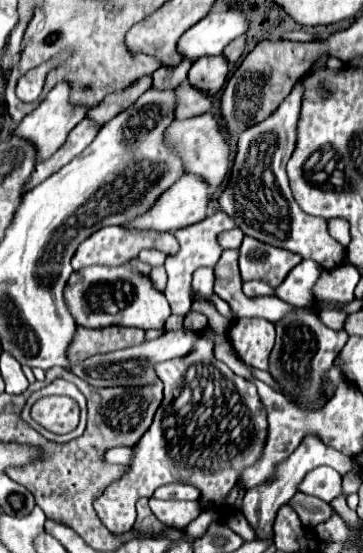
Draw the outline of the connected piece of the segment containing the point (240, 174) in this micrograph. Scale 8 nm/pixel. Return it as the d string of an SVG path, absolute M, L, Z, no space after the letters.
M296 84L292 94L280 104L278 112L274 112L270 120L264 120L254 128L246 128L246 132L238 136L230 180L220 194L218 204L246 236L252 236L270 246L286 248L300 254L302 258L318 262L326 270L332 270L342 264L344 256L347 255L346 248L328 234L328 222L324 218L316 218L300 210L288 188L286 162L292 156L296 144L300 100L302 86Z

